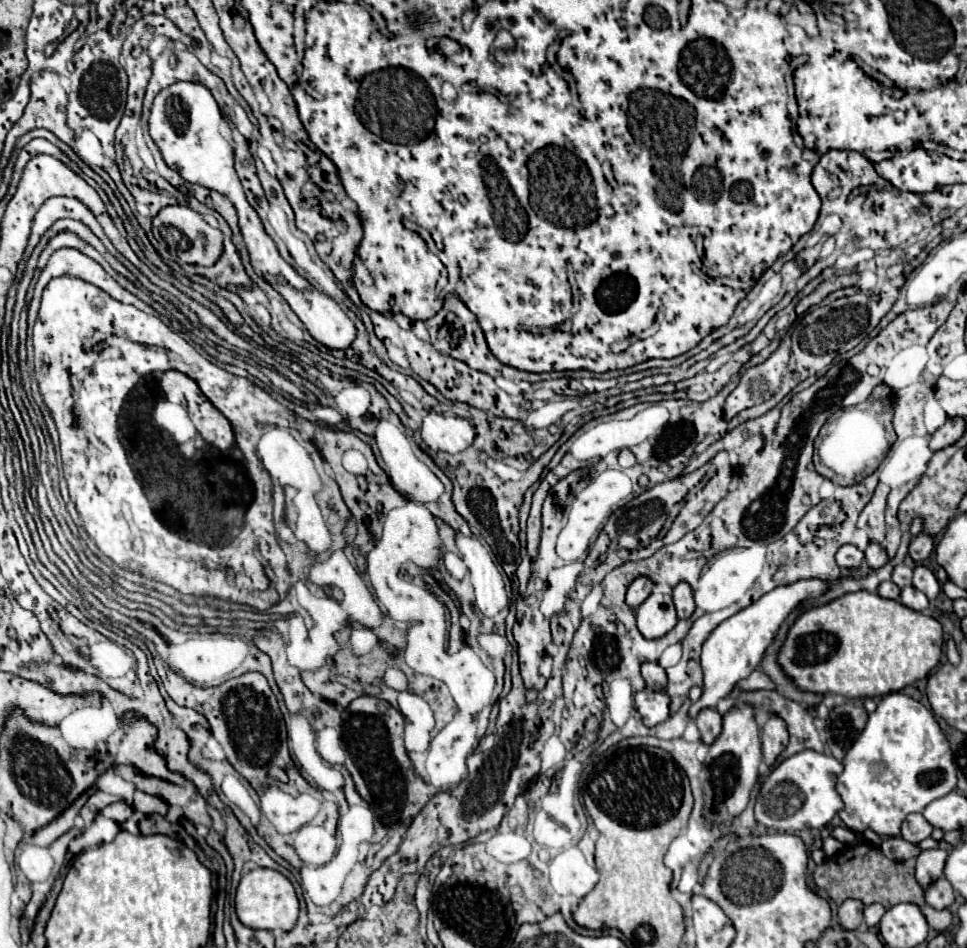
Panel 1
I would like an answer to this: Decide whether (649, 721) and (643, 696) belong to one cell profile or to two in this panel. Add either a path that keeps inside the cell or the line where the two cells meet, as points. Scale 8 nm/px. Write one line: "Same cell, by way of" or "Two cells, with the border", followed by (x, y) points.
Same cell, by way of (647, 709)

